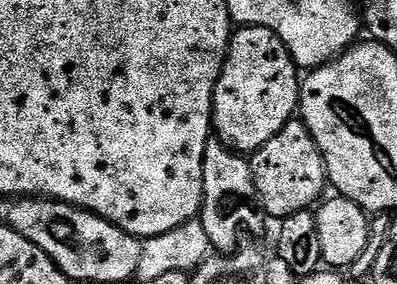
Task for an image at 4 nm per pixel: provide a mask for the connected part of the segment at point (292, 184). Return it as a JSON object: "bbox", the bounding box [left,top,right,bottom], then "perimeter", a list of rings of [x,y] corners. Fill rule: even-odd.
{"bbox":[249,120,328,220],"perimeter":[[[301,120],[287,122],[283,130],[276,132],[276,136],[264,144],[264,148],[252,155],[249,164],[261,213],[271,214],[275,220],[287,218],[301,210],[310,210],[323,197],[322,189],[328,186],[322,153]]]}

